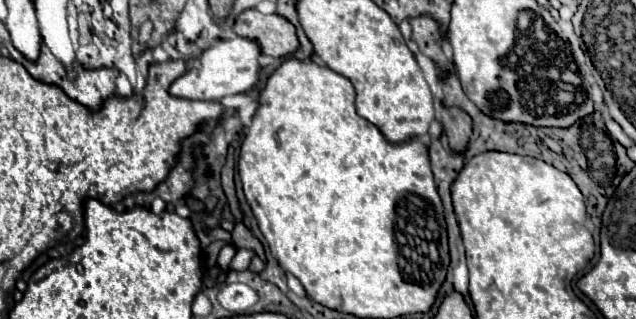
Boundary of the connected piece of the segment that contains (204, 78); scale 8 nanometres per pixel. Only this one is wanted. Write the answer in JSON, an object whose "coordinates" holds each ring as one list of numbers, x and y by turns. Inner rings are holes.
{"coordinates":[[231,38,231,40,217,40,201,58,197,58,197,64,191,66,183,76,179,76,171,88,169,94,177,98,187,100,217,100,229,94,241,94,255,86,257,72,259,72,259,44,245,40,245,38]]}

